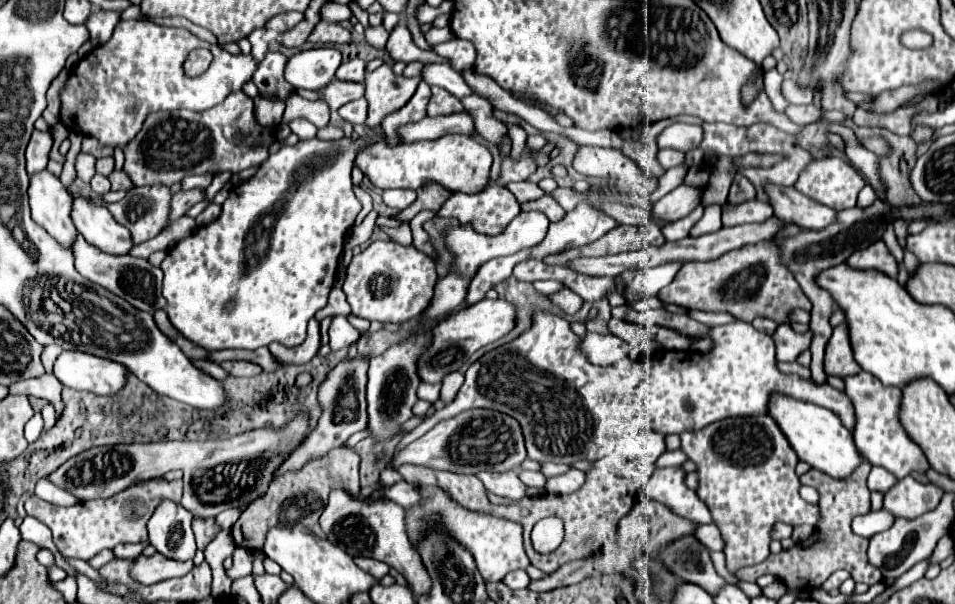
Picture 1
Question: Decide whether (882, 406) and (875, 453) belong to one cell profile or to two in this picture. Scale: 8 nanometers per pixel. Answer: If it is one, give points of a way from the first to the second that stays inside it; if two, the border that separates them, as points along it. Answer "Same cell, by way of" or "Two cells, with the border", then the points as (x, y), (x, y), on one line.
Same cell, by way of (877, 430)

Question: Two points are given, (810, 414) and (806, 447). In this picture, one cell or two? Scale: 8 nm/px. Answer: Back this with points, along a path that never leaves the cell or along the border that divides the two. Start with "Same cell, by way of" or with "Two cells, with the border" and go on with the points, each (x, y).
Same cell, by way of (807, 431)

